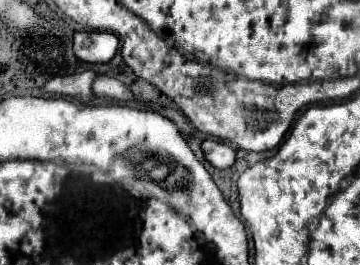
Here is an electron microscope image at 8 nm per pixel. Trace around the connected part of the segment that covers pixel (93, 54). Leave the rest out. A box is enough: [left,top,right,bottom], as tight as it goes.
[74,32,118,62]

